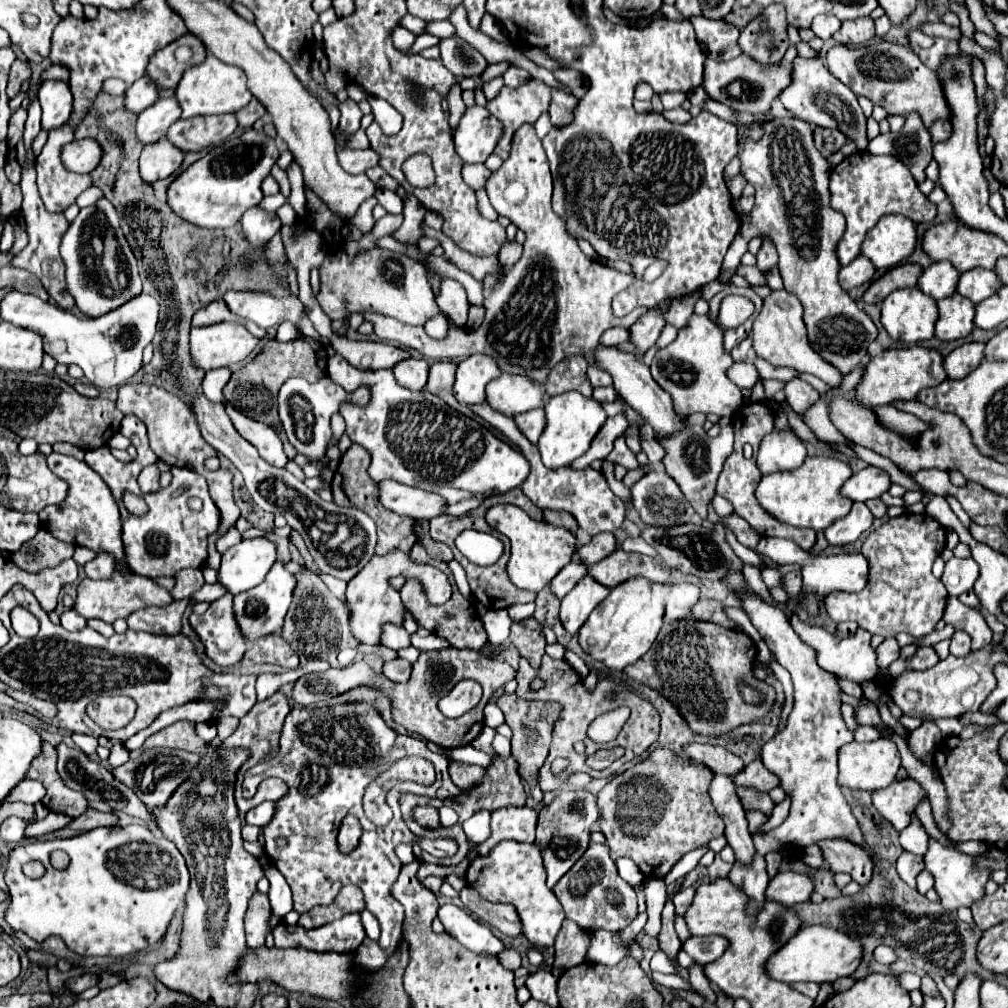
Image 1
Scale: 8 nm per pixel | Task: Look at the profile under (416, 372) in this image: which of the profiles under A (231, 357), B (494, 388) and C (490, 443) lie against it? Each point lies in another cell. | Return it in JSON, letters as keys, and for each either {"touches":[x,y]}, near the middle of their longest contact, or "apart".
{"A":"apart","B":"apart","C":{"touches":[402,385]}}

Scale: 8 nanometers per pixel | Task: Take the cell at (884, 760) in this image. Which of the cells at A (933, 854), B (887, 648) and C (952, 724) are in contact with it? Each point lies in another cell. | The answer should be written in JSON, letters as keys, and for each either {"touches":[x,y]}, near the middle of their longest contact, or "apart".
{"A":"apart","B":"apart","C":"apart"}

